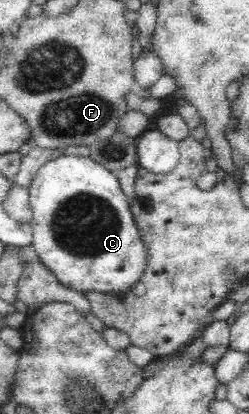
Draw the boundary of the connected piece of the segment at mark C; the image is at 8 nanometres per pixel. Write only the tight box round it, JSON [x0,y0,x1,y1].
[28,154,149,297]

